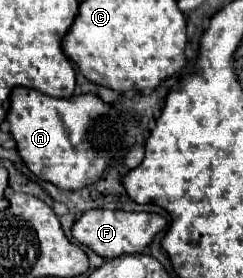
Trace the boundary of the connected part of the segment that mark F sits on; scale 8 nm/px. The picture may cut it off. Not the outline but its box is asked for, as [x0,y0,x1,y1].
[72,209,166,259]

